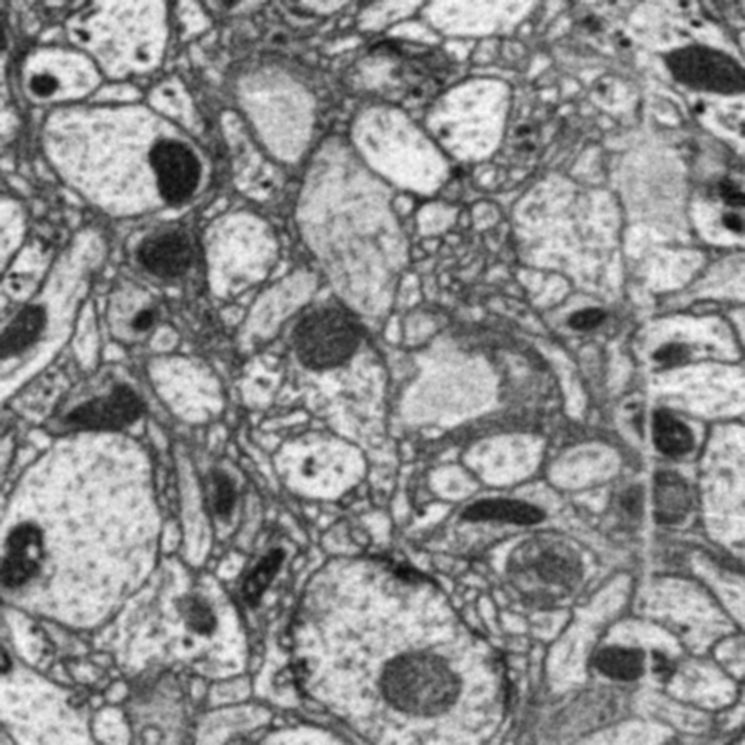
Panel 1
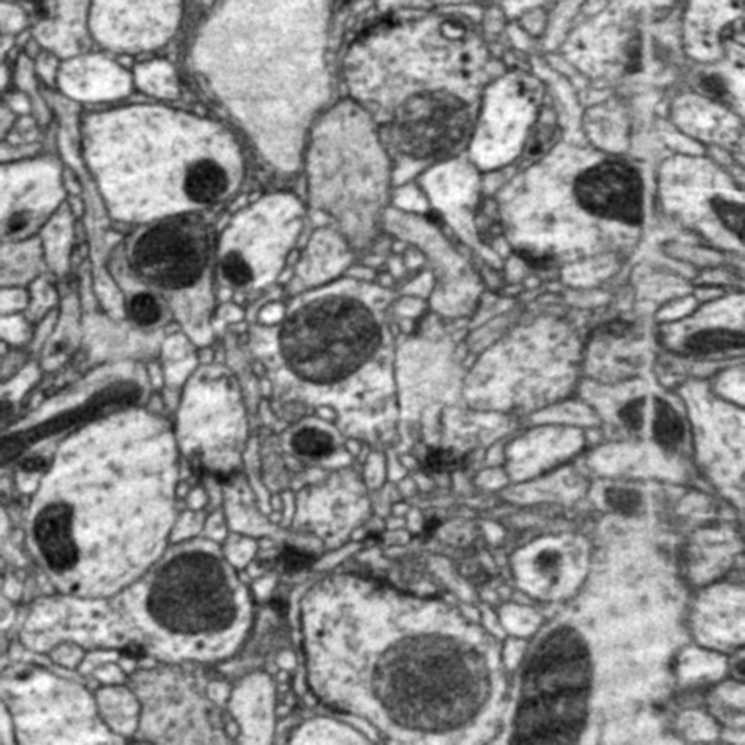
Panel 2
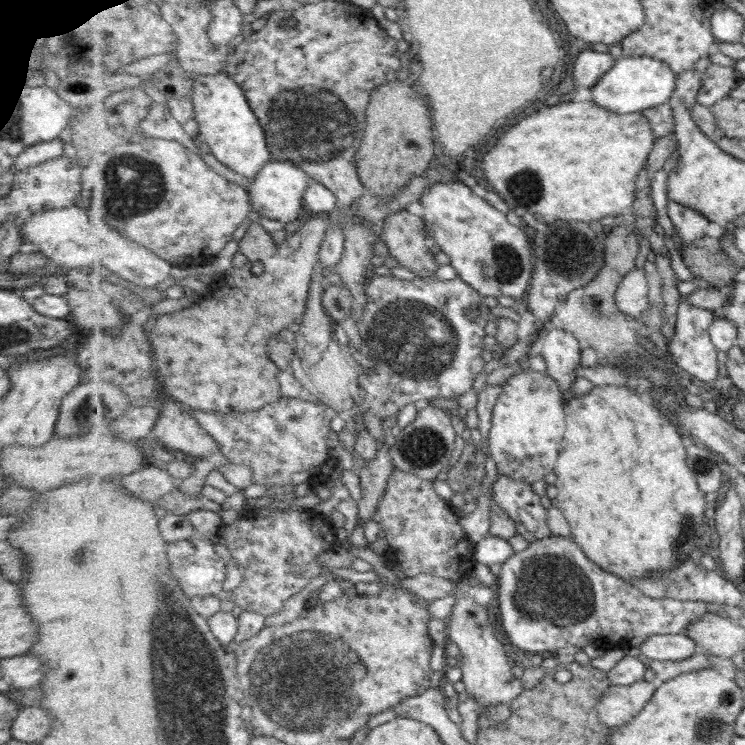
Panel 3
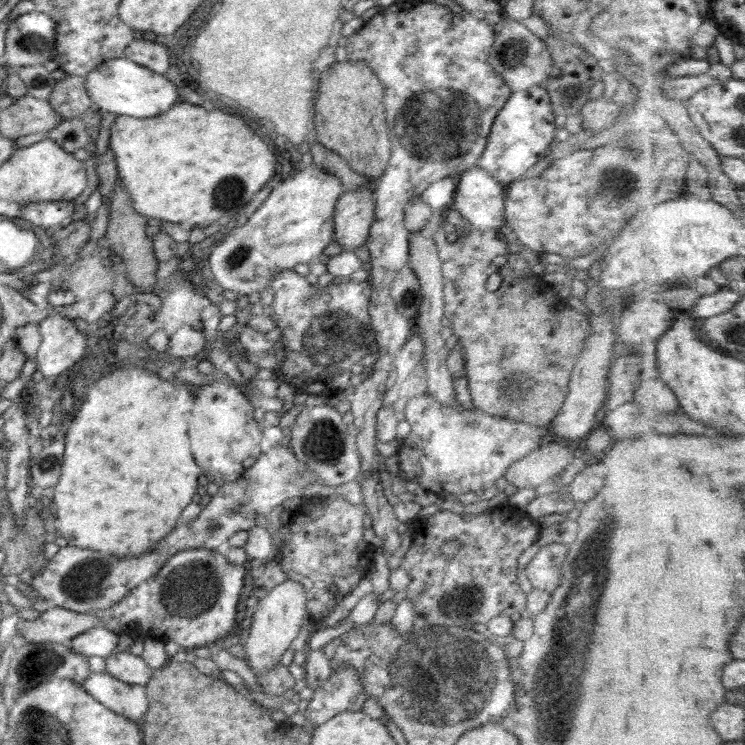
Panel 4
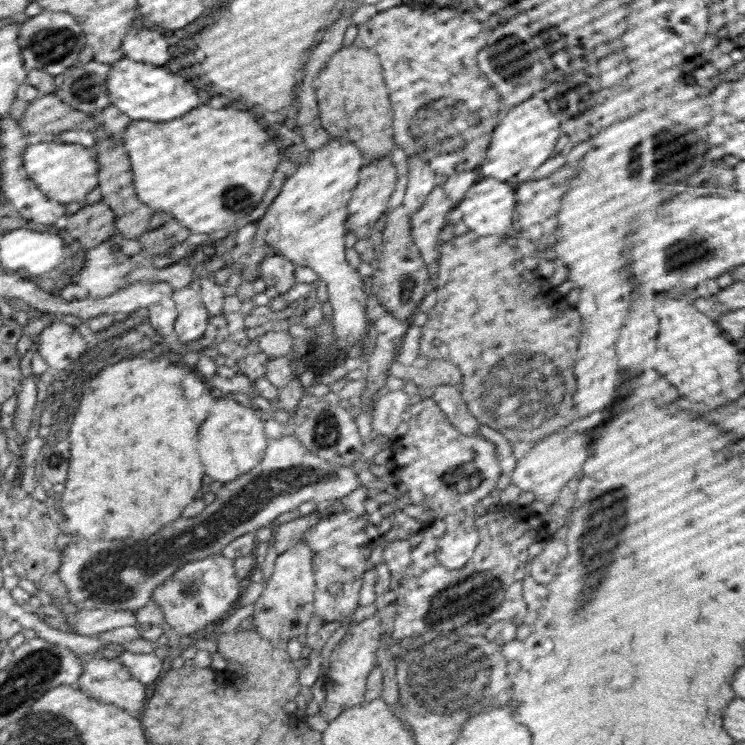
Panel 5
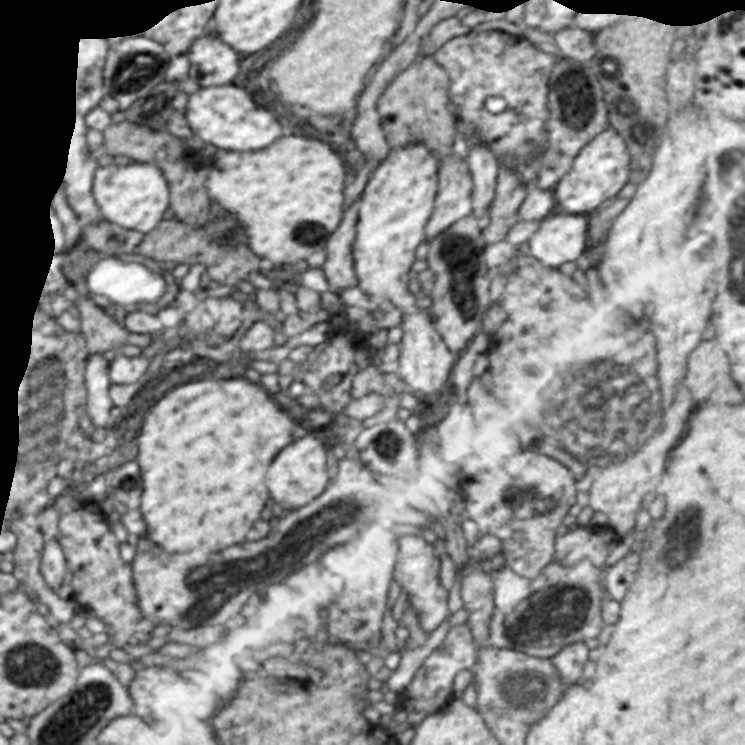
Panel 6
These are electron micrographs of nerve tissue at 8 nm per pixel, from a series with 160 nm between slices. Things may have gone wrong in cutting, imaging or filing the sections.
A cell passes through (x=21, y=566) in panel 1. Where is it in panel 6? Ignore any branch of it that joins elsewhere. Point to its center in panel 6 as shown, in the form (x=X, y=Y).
(x=204, y=451)

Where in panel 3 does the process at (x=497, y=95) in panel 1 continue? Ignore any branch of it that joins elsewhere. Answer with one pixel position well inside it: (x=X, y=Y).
(x=226, y=124)

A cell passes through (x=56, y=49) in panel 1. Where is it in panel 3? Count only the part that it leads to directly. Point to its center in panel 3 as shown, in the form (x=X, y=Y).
(x=633, y=84)

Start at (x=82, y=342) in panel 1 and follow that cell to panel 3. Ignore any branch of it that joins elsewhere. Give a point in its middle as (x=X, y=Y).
(x=690, y=225)

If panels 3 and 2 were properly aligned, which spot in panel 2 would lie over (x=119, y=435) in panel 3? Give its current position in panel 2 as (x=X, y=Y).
(x=625, y=435)

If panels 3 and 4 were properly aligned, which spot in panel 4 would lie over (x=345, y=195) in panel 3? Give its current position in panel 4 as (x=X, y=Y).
(x=399, y=195)

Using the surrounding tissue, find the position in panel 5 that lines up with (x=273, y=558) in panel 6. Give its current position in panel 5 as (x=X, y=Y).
(x=212, y=532)

